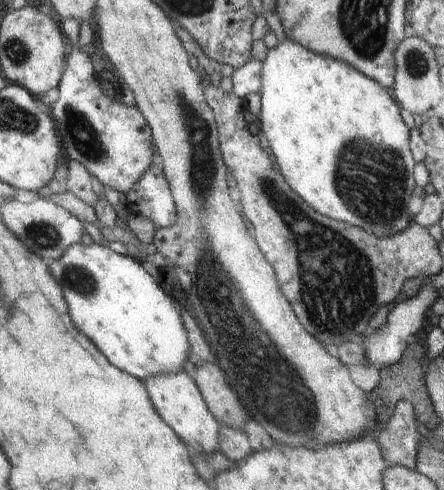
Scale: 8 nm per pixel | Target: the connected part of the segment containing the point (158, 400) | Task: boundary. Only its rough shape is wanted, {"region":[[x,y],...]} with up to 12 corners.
{"region":[[184,370],[144,381],[165,423],[196,454],[221,424]]}

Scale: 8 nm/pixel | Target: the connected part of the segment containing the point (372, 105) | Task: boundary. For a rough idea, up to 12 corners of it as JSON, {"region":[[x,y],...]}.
{"region":[[288,40],[262,136],[322,216],[414,220],[413,134],[388,89]]}

